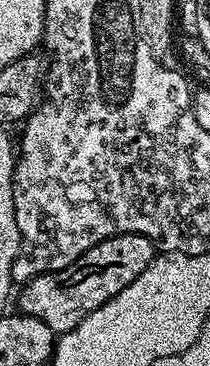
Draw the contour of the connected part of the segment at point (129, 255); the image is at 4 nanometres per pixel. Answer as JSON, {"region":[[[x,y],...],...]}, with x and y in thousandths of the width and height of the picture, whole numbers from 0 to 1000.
{"region":[[[600,634],[538,650],[500,650],[462,661],[462,672],[405,683],[405,694],[386,694],[367,716],[310,727],[310,738],[219,743],[105,779],[81,798],[86,850],[114,852],[138,869],[195,869],[195,880],[214,880],[214,891],[233,891],[233,902],[267,913],[348,902],[348,891],[367,891],[424,855],[462,847],[462,836],[500,836],[519,814],[576,803],[595,781],[614,781],[638,765],[676,768],[705,751],[714,719],[738,710],[743,697],[738,664],[671,639]]]}

